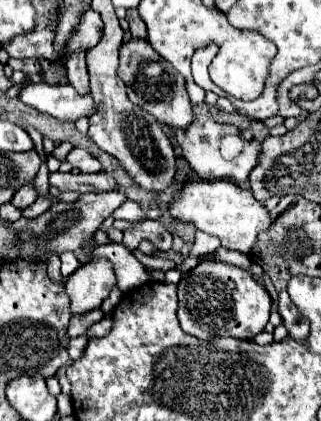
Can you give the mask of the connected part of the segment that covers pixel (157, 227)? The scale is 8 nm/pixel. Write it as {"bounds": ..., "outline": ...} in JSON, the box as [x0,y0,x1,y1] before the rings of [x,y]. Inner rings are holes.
{"bounds":[122,219,172,251],"outline":[[[152,219],[134,221],[128,229],[124,229],[122,245],[126,245],[128,249],[136,249],[142,239],[150,241],[158,251],[168,251],[172,247],[172,235],[166,231],[166,227],[160,221],[152,221]]]}

